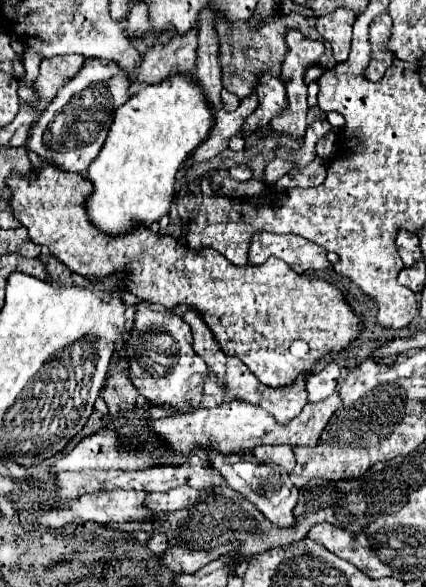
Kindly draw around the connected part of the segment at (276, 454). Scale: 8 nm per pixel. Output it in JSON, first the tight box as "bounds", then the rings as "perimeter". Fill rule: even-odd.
{"bounds":[253,446,295,470],"perimeter":[[[255,446],[253,448],[253,456],[257,460],[267,460],[267,462],[275,462],[279,466],[283,466],[285,470],[291,470],[295,466],[295,456],[293,456],[293,448],[291,446]]]}

